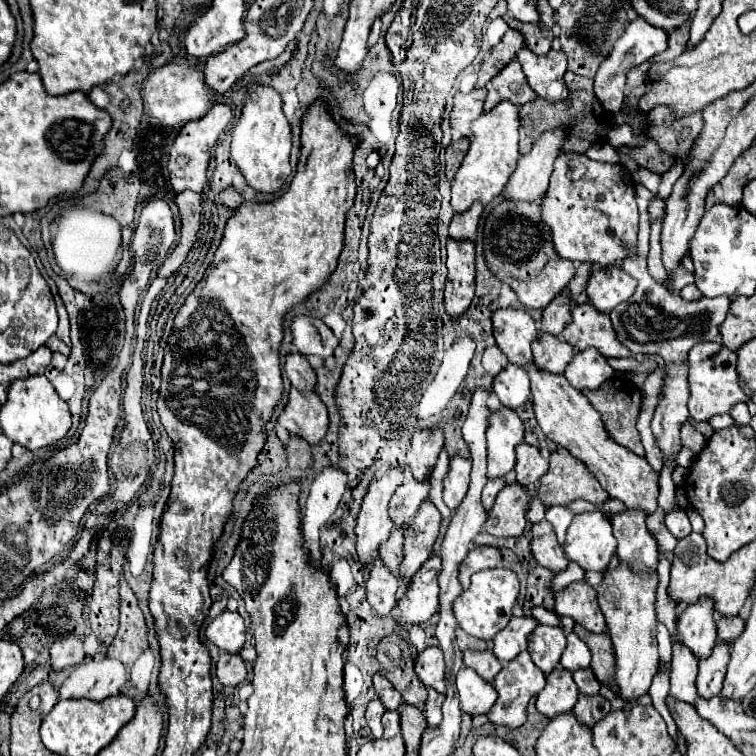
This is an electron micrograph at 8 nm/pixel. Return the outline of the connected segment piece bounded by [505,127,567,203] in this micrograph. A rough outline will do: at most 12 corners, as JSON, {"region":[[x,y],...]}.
{"region":[[567,127],[547,131],[519,157],[507,201],[535,203],[549,187]]}

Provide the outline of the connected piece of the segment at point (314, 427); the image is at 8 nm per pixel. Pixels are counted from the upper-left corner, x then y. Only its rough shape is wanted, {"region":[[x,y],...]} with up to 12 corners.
{"region":[[291,389],[277,423],[319,445],[329,413],[317,393]]}

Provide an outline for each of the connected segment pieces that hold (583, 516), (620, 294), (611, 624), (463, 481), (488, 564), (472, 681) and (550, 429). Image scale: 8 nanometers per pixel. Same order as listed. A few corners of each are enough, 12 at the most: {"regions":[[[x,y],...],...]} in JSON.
{"regions":[[[579,513],[567,529],[567,557],[605,571],[615,555],[611,521]],[[621,267],[595,269],[587,297],[611,313],[635,293],[637,281]],[[623,563],[597,589],[627,703],[659,669],[657,577]],[[453,457],[443,501],[455,511],[469,489],[471,461]],[[475,547],[459,567],[459,583],[469,587],[469,577],[481,569],[501,565],[495,547]],[[475,671],[457,673],[461,709],[489,713],[497,691]],[[529,365],[543,433],[613,499],[651,515],[659,475],[565,377]]]}

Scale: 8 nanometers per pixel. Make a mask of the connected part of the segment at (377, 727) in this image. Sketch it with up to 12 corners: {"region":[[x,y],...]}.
{"region":[[379,699],[367,705],[365,719],[375,739],[383,735],[385,709]]}

